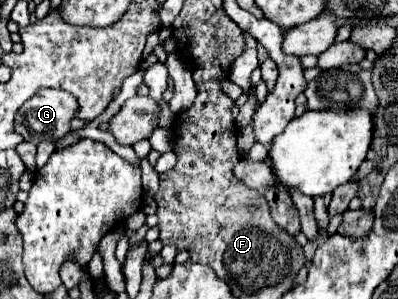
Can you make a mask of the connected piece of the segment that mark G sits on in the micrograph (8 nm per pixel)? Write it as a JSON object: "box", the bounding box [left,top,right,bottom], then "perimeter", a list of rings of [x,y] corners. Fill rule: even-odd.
{"box":[16,88,76,144],"perimeter":[[[44,88],[36,92],[16,112],[16,132],[32,144],[58,142],[70,132],[70,120],[76,112],[76,98],[64,90]]]}

